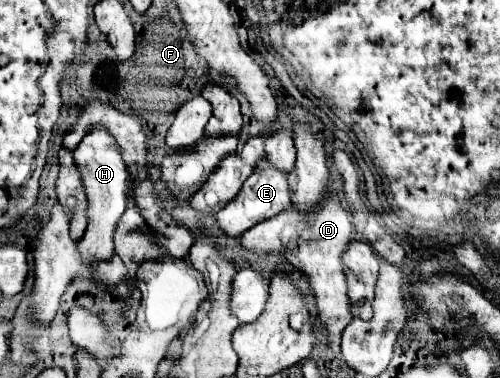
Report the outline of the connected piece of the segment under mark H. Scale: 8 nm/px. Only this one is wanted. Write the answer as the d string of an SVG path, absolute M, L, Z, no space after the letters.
M94 124L88 130L88 134L74 150L74 156L78 158L78 168L82 170L82 180L88 196L88 228L78 242L78 250L82 250L82 258L86 258L86 266L90 266L90 262L110 260L114 254L114 230L120 216L126 210L128 170L122 160L122 150L116 138L102 124Z

